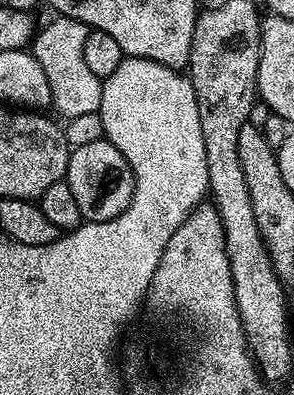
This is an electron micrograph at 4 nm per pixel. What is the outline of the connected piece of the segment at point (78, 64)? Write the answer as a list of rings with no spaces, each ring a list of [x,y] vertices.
[[[56,16],[52,20],[36,32],[31,42],[31,52],[41,64],[49,83],[52,106],[56,107],[65,119],[99,112],[103,81],[87,68],[84,51],[85,37],[88,36],[90,28],[73,18]]]

